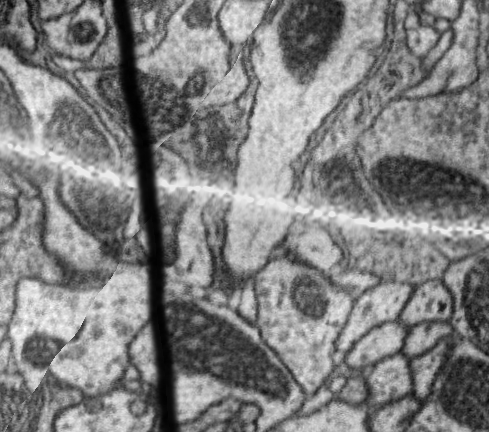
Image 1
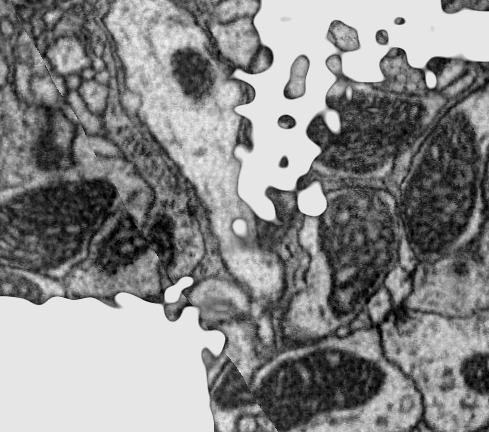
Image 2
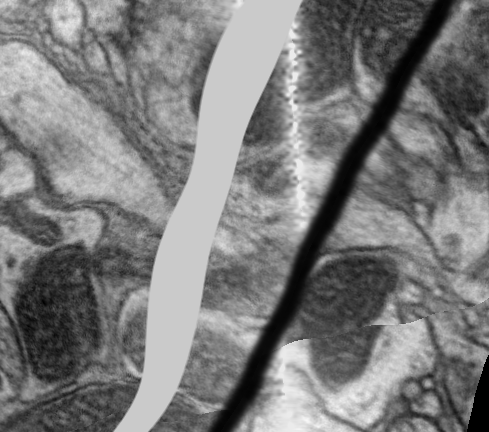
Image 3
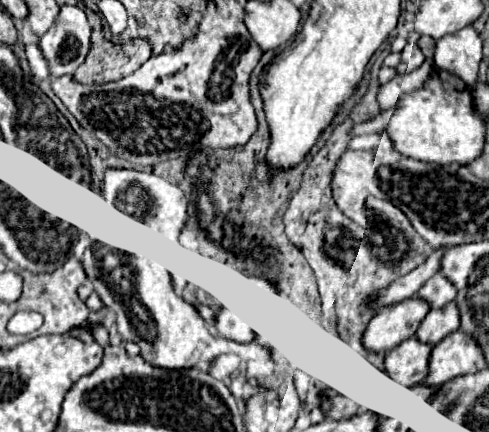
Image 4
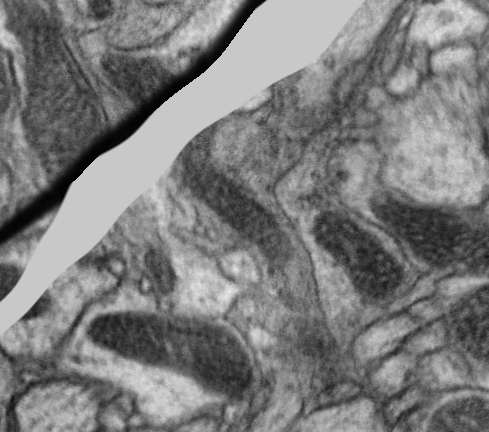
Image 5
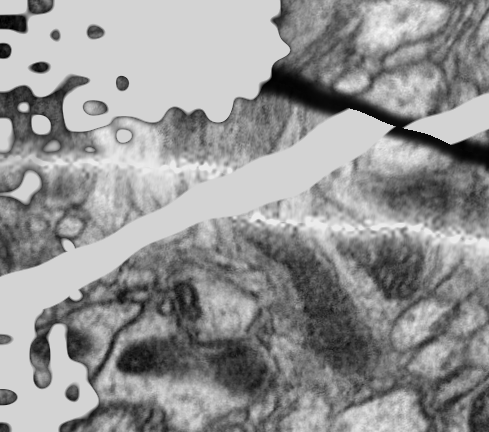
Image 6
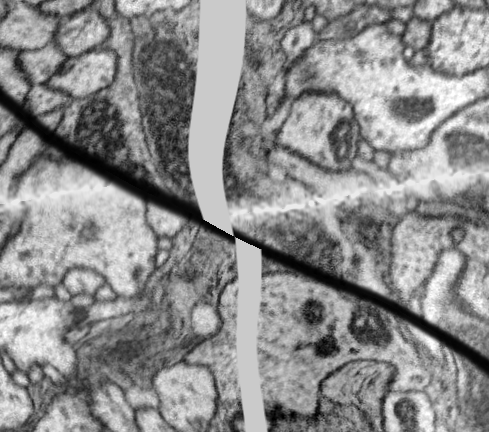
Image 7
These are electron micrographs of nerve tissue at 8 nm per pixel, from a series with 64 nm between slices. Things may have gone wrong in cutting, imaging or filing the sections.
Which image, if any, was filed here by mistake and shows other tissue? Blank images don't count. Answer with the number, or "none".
none

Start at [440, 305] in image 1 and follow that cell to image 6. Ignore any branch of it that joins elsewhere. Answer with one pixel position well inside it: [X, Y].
[457, 289]

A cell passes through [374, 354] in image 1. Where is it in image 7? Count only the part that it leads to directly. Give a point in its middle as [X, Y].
[87, 73]

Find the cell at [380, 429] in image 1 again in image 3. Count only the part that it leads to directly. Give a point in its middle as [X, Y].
[476, 158]

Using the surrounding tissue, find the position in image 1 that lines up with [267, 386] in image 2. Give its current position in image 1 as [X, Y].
[247, 340]

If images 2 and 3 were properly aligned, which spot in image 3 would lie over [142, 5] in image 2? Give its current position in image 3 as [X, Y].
[4, 80]

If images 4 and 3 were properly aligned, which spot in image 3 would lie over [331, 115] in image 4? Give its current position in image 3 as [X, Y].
[114, 136]

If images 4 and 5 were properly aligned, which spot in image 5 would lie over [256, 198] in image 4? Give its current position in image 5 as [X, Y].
[256, 163]

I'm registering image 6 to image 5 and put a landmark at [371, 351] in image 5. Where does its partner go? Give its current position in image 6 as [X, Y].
[401, 345]

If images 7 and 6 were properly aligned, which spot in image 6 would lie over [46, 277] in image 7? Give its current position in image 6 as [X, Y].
[387, 79]

